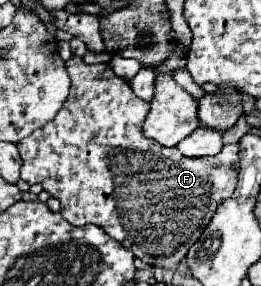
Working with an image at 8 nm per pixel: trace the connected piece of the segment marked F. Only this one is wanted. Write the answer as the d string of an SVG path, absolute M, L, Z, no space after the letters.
M70 57L66 61L66 69L72 79L70 97L64 101L54 121L36 129L18 143L22 157L22 179L30 185L40 183L52 197L56 197L62 203L60 213L68 223L76 227L88 223L100 225L140 261L164 269L178 267L190 245L202 235L214 217L218 205L236 189L236 145L224 145L222 151L212 157L188 159L176 147L164 147L142 137L142 123L148 115L148 103L136 97L130 83L114 75L110 65L88 65L80 57Z

